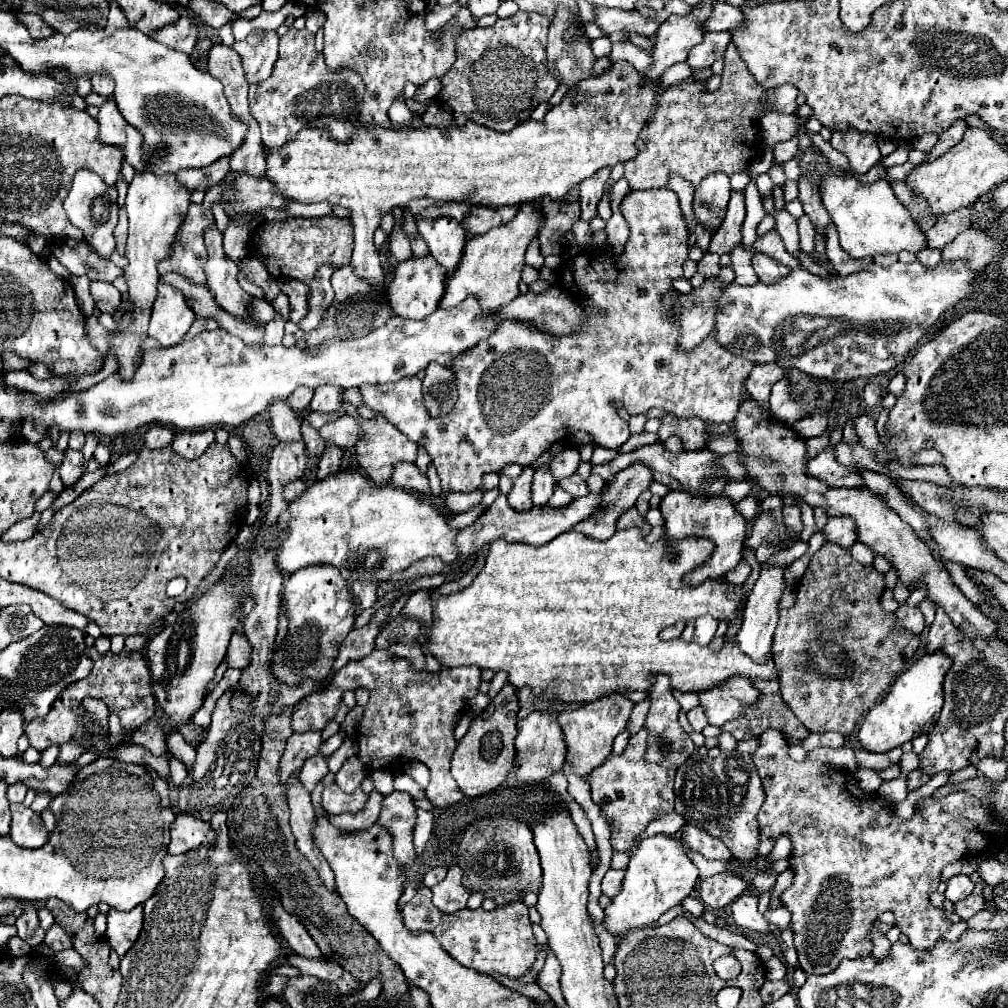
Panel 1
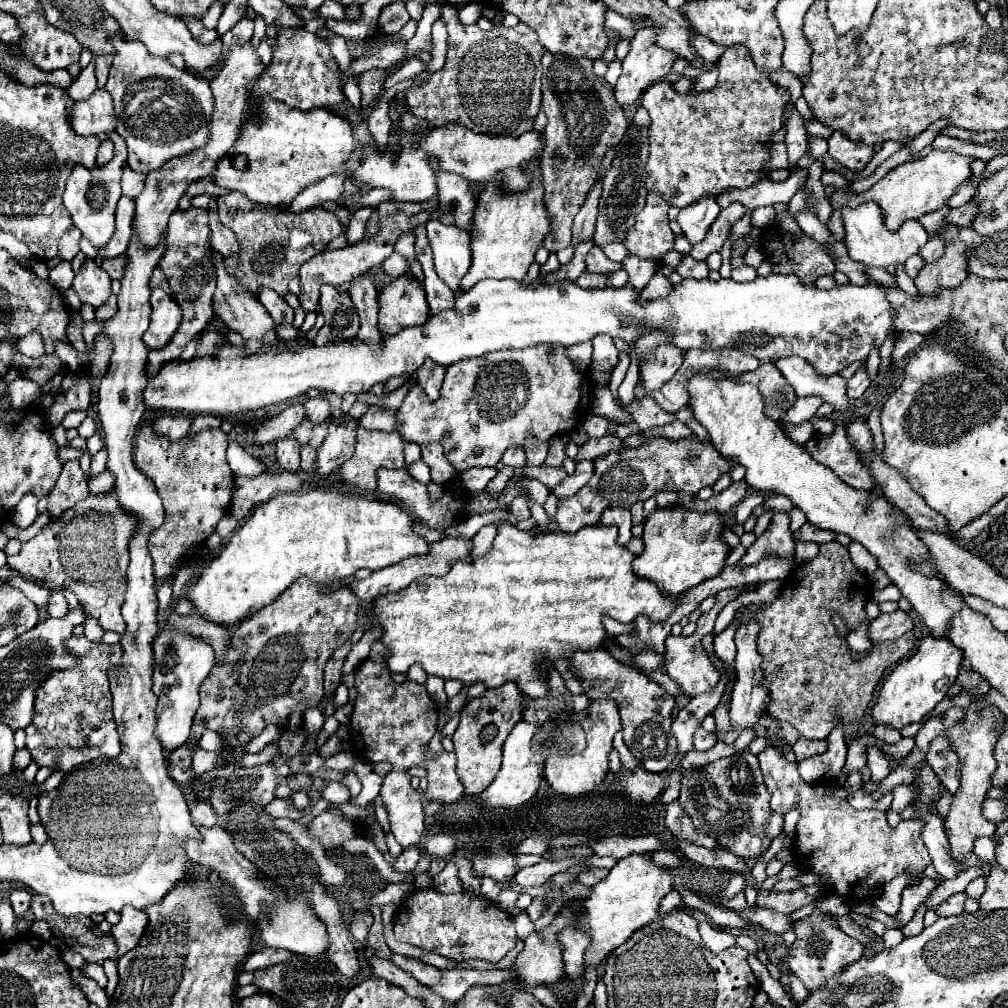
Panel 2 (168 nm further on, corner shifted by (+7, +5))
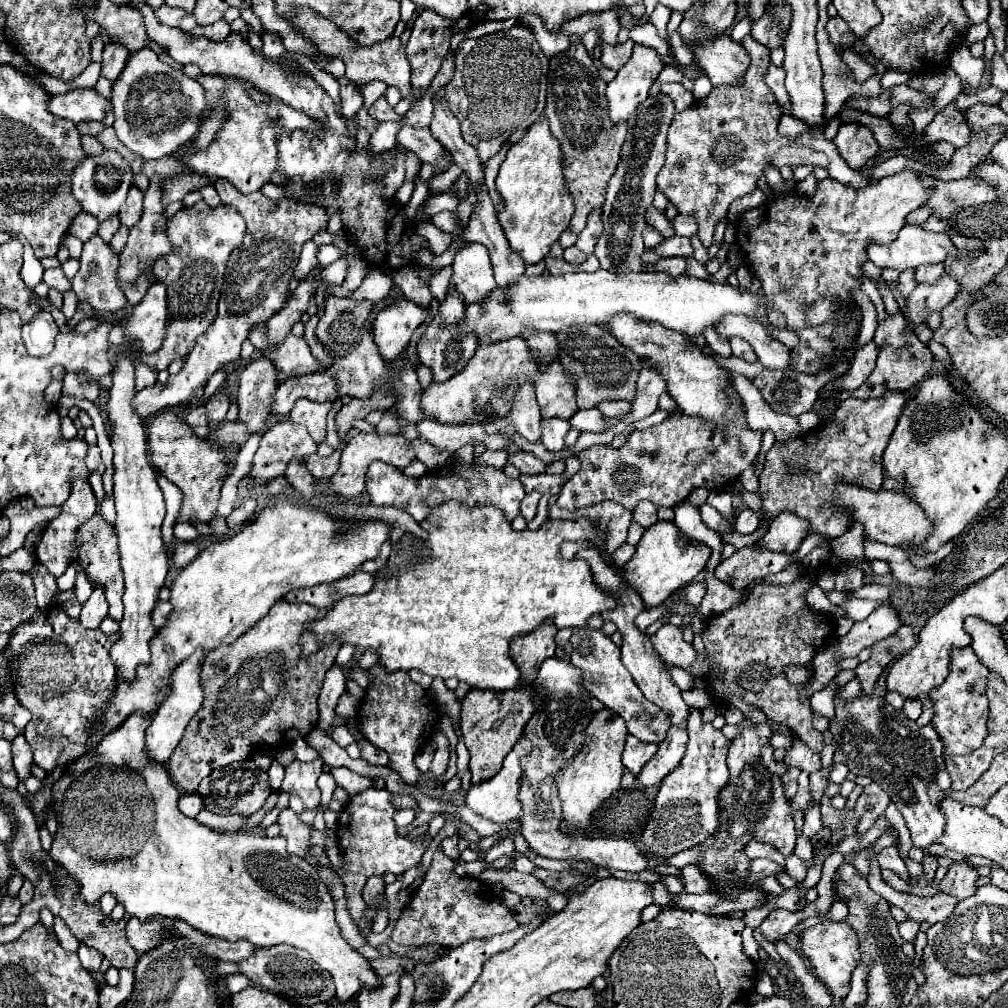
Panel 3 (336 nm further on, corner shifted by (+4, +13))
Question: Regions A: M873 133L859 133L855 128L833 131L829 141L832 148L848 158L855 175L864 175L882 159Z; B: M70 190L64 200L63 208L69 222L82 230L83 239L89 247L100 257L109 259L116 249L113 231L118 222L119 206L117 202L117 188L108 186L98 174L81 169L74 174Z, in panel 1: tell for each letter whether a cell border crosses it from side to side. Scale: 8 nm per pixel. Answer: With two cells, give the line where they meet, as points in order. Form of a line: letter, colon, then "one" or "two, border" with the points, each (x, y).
A: one
B: one

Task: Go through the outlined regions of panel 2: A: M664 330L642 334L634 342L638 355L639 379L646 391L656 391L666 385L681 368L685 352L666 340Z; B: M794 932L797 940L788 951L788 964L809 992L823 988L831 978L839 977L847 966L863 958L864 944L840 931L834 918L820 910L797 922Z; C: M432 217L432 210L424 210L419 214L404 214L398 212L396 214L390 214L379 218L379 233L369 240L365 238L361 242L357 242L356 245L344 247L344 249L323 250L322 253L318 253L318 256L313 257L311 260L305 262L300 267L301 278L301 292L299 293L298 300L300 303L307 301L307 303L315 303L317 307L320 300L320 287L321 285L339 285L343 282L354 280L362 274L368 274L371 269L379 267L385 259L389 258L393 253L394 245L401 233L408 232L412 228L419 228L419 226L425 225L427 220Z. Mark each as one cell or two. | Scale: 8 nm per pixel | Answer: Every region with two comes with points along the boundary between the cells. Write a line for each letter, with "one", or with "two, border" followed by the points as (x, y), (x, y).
A: one
B: one
C: one

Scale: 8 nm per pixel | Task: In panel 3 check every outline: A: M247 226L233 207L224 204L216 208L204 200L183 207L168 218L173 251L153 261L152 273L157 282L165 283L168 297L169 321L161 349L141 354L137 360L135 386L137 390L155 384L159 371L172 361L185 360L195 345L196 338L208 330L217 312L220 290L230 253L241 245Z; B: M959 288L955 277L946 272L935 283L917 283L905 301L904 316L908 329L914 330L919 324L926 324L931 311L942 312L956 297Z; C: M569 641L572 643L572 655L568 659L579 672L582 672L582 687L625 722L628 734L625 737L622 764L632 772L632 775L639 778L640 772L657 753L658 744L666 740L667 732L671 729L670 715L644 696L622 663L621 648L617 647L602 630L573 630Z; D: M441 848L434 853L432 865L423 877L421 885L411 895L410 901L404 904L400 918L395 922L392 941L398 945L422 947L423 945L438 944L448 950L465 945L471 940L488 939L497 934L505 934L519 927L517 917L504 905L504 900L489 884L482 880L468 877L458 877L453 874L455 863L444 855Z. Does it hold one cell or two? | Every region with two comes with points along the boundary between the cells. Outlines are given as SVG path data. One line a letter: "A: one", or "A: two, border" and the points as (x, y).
A: one
B: one
C: two, border (628, 734), (633, 734), (644, 742), (657, 745)
D: one

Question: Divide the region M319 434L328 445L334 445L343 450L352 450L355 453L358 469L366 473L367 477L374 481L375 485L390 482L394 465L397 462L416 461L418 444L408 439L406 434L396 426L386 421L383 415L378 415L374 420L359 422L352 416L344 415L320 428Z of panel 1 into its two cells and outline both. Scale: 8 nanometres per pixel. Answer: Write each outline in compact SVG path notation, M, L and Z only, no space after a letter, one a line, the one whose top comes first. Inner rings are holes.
M344 415L320 428L319 434L328 445L334 445L343 450L354 451L356 443L362 438L362 422Z
M378 415L374 420L364 420L362 422L363 435L356 443L354 453L357 460L358 469L366 473L367 477L374 481L375 485L390 482L394 465L397 462L416 461L418 444L408 439L406 434L401 432L396 426L386 421L383 415Z

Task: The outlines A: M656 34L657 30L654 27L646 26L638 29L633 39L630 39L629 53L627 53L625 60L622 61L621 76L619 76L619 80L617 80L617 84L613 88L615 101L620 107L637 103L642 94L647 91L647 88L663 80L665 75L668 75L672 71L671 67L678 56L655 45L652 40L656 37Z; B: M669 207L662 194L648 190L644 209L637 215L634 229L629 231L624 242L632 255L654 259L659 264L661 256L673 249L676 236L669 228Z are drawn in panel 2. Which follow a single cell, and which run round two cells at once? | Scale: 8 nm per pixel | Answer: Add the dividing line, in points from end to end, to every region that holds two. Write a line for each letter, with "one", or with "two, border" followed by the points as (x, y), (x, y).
A: one
B: one

